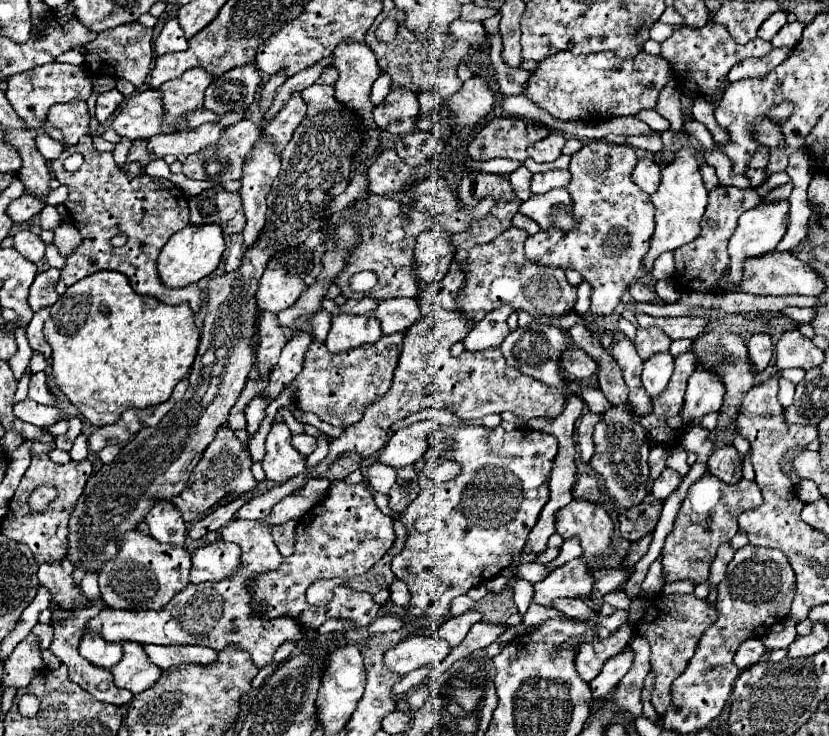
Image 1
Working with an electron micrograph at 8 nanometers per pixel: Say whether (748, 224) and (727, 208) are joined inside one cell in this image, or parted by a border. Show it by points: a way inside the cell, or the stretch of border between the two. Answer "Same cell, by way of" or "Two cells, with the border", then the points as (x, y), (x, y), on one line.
Two cells, with the border (725, 283), (724, 276), (730, 263), (727, 247), (732, 234), (736, 231), (738, 220), (744, 212), (755, 208), (760, 202), (764, 201)

